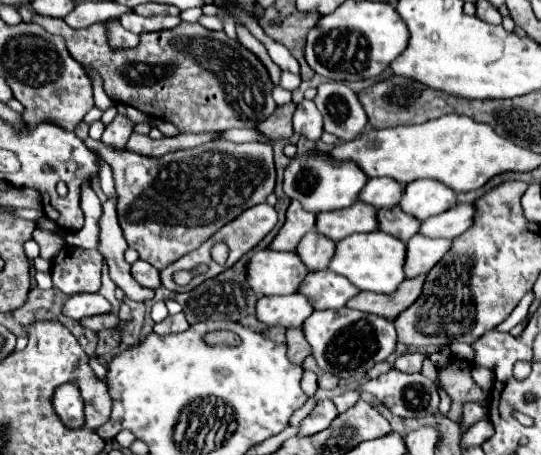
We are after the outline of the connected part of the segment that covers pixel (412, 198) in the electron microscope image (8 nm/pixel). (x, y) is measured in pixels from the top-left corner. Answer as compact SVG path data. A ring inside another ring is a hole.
M414 180L404 186L400 208L418 220L426 220L456 204L456 194L436 180Z

